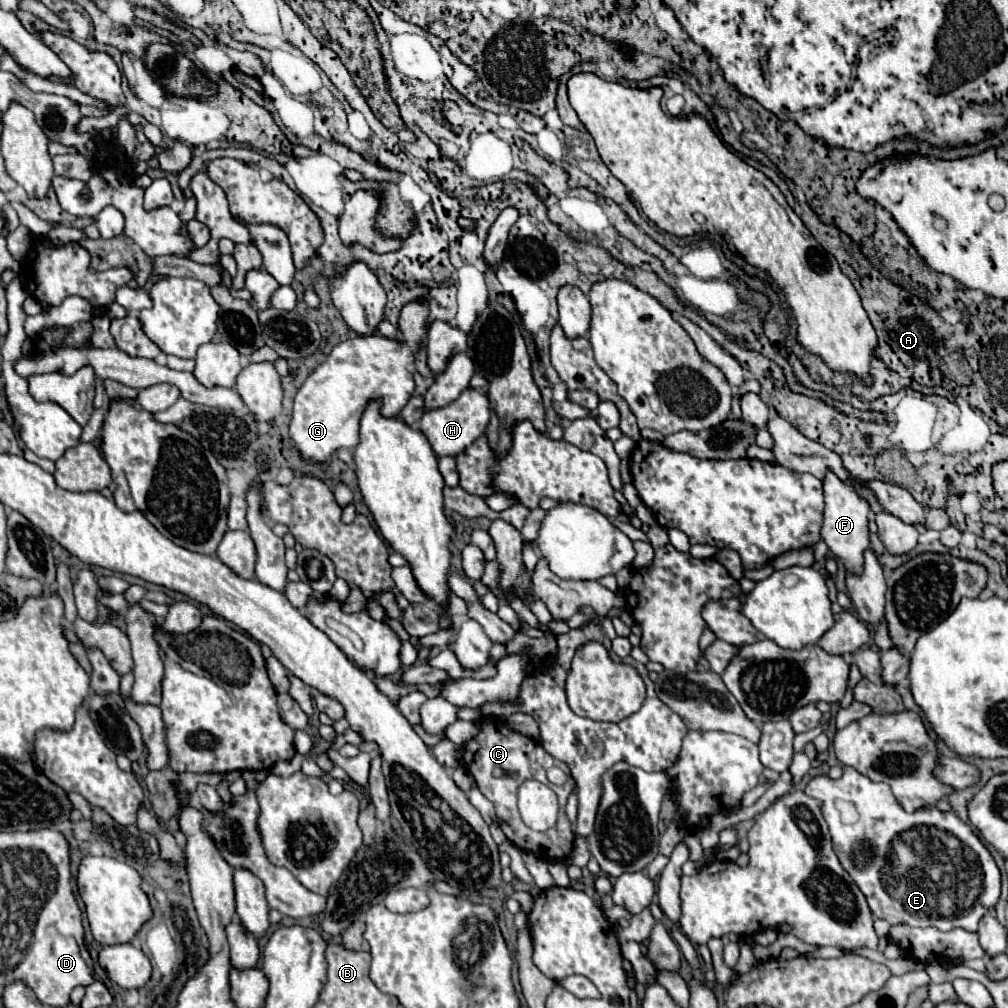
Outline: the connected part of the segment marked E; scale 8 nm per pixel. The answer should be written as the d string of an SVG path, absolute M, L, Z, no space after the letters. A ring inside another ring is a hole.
M845 767L843 777L837 781L827 775L813 777L805 793L823 801L823 817L829 825L837 857L867 897L875 917L885 919L891 925L905 923L911 927L937 927L939 931L951 931L957 927L977 931L979 919L989 907L995 907L1001 889L1001 873L987 847L955 813L943 813L929 805L915 813L907 813L893 797L889 785L875 783L853 767ZM905 833L911 833L911 845L917 841L941 843L941 857L935 859L951 863L951 887L941 883L937 871L929 871L927 863L921 859L917 859L917 863L907 863L911 865L907 869L891 867L891 843Z

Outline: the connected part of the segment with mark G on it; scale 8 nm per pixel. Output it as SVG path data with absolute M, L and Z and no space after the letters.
M413 301L403 307L399 329L401 329L401 341L393 341L381 335L367 335L367 337L355 337L339 343L333 347L333 351L327 355L327 359L305 379L301 389L295 395L293 401L293 419L289 423L289 437L293 441L295 451L303 461L309 463L323 463L329 465L335 457L339 447L353 449L357 445L357 431L359 431L359 419L365 411L365 405L369 401L381 401L381 415L383 417L397 417L399 411L405 407L409 397L413 395L415 383L413 375L409 373L409 365L413 365L413 355L419 349L419 341L425 337L425 319L427 319L429 307L427 301Z

